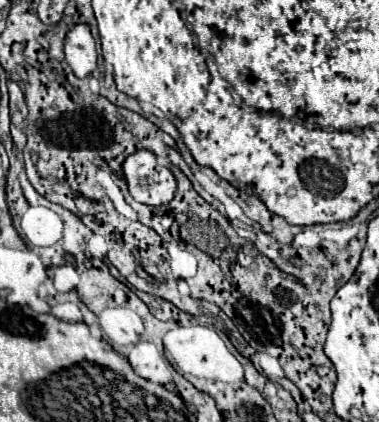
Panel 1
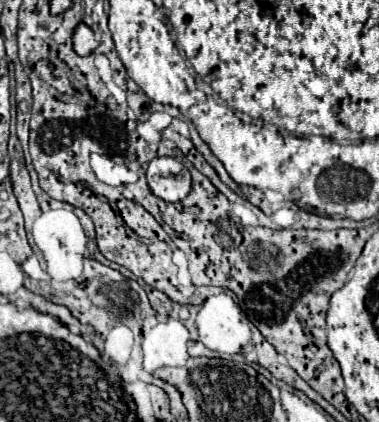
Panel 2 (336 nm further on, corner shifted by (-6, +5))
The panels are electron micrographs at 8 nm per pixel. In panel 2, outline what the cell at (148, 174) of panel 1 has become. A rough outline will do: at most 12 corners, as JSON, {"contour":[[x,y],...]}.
{"contour":[[154,158],[146,180],[166,202],[184,200],[188,168],[174,158]]}

